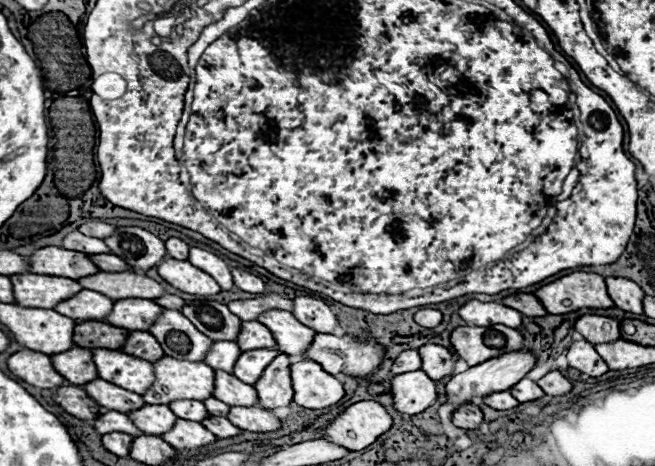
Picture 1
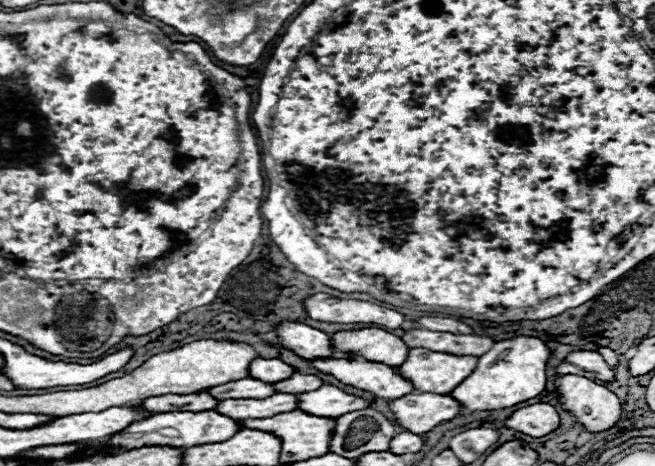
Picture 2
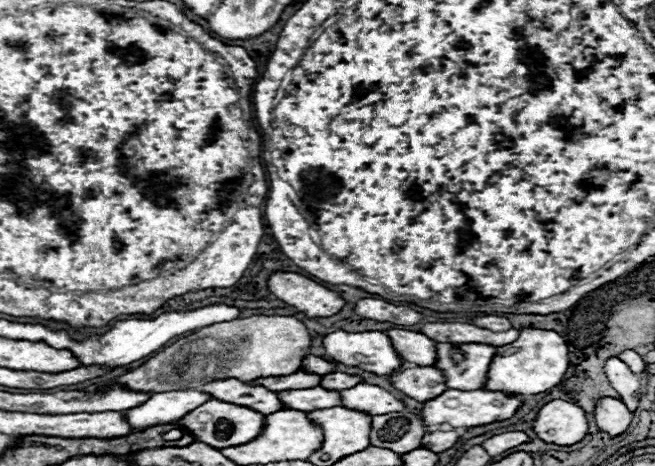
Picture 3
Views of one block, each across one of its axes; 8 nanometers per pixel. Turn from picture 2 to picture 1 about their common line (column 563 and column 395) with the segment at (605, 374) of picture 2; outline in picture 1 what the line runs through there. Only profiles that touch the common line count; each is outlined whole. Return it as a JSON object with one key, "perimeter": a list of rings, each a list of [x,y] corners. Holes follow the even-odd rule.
{"perimeter":[[[406,350],[402,352],[394,366],[392,366],[392,374],[398,374],[398,372],[412,372],[412,370],[418,370],[422,366],[422,360],[420,360],[420,354],[416,350]]]}

